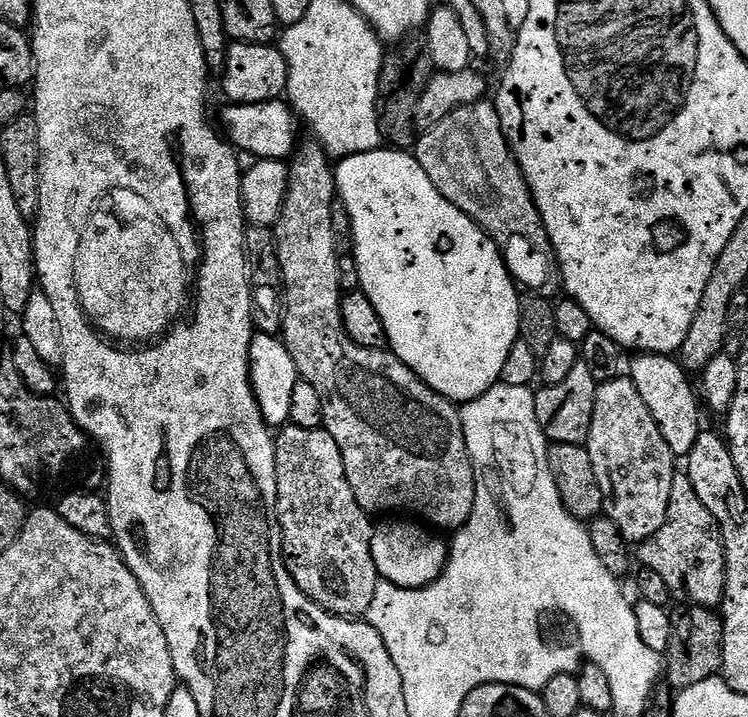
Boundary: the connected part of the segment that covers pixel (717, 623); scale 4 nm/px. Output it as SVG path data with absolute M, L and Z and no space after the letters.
M685 607L685 612L672 616L672 637L662 660L662 676L673 690L713 679L724 667L724 621L713 609Z

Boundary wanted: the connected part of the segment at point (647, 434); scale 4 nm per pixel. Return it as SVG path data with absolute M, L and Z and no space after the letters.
M621 374L616 380L597 384L594 418L590 422L586 447L590 462L594 462L598 486L602 486L603 515L609 516L614 526L622 530L625 540L633 545L639 546L658 534L658 530L662 530L662 522L666 522L666 510L670 506L670 486L678 475L678 457L670 450L670 446L666 446L666 438L662 438L662 430L658 430L658 422L650 418L650 410L646 410L642 394L638 394L634 382L627 375Z

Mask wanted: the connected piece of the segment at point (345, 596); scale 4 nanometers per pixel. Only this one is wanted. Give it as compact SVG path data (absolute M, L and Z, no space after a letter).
M294 423L279 429L276 442L276 513L282 530L284 561L294 582L318 606L335 616L367 617L374 590L381 583L372 557L373 517L358 506L346 478L342 450L324 427L303 428Z

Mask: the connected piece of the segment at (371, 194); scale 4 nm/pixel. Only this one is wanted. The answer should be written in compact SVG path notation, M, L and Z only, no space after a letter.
M381 146L375 152L363 152L353 156L343 157L335 165L336 190L338 199L346 206L346 210L352 219L352 242L354 255L358 266L358 278L360 279L359 291L364 292L374 302L374 310L378 310L378 318L382 318L382 326L386 326L388 335L388 348L421 380L425 380L439 396L463 406L468 401L477 399L480 395L486 394L499 381L502 374L502 366L509 356L510 350L516 345L520 337L520 302L521 293L518 285L508 273L508 267L504 264L504 257L500 255L500 247L491 240L478 225L458 206L446 202L442 194L426 178L426 170L416 161L415 155L408 150L393 150L388 146Z

